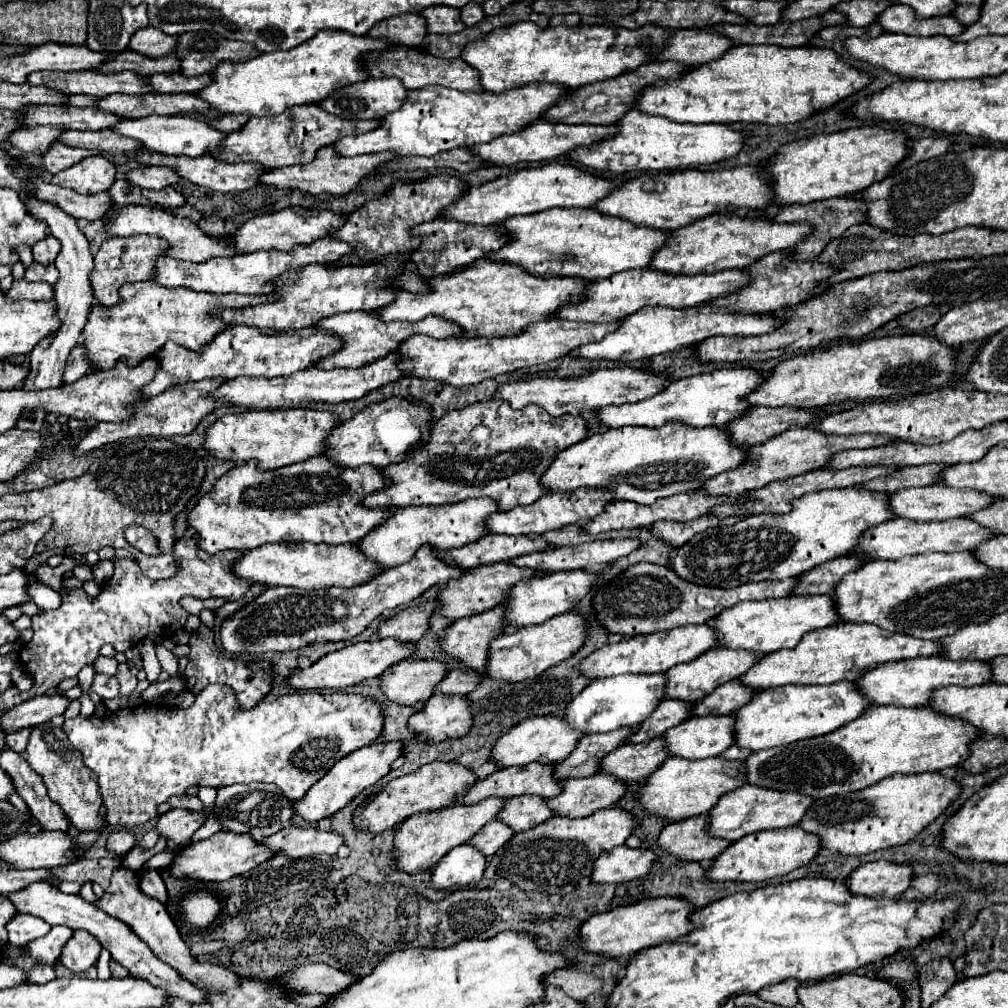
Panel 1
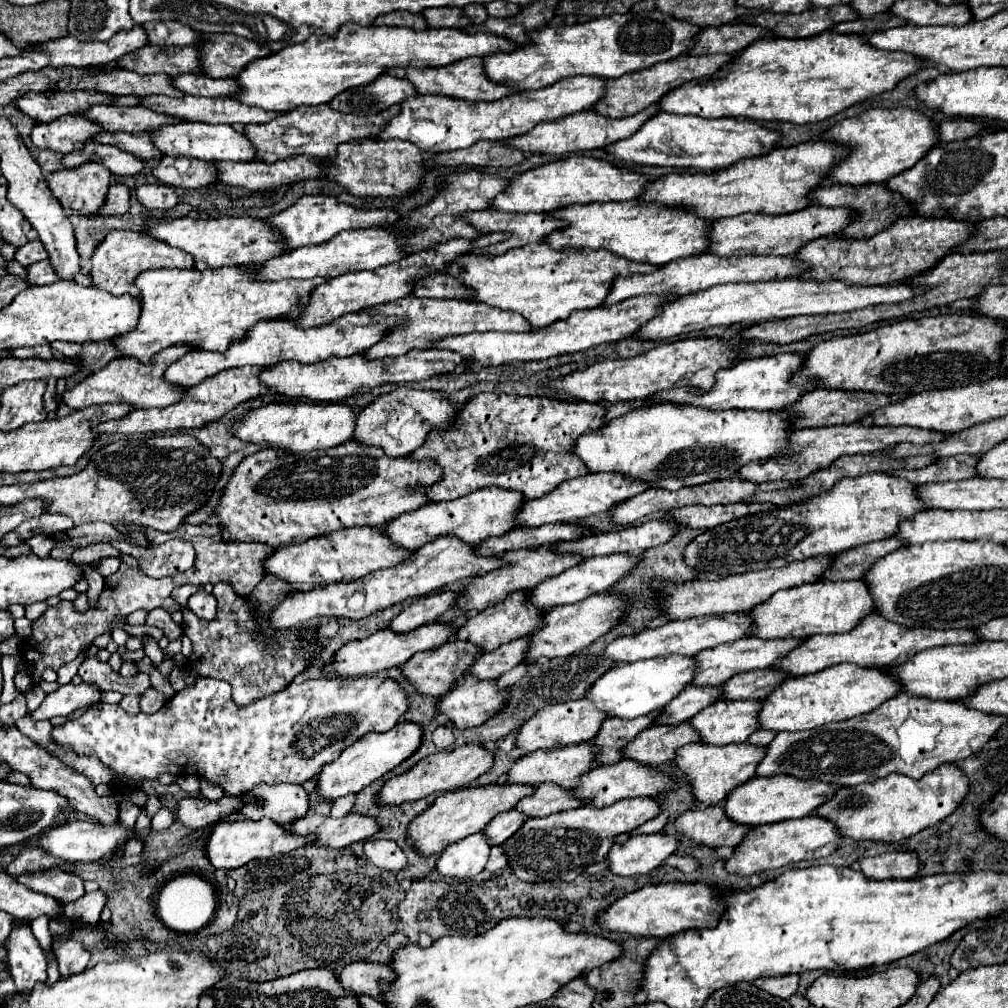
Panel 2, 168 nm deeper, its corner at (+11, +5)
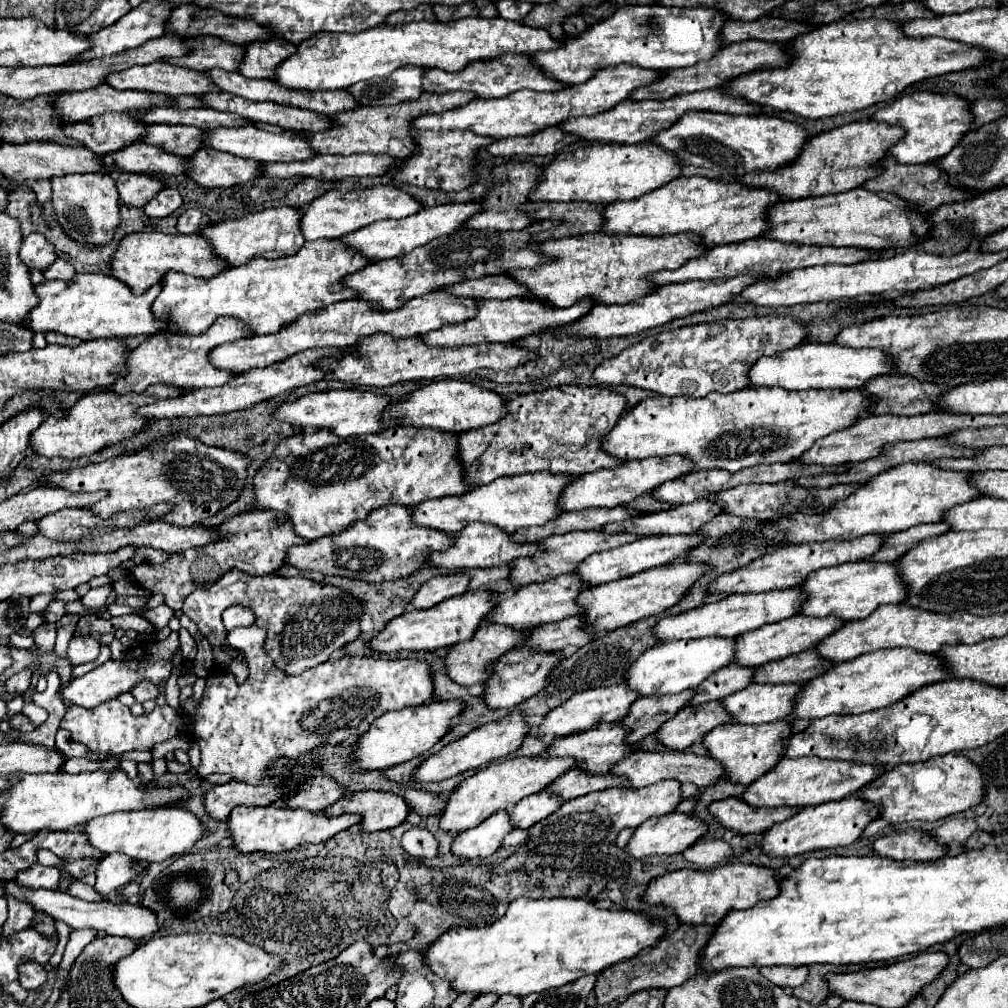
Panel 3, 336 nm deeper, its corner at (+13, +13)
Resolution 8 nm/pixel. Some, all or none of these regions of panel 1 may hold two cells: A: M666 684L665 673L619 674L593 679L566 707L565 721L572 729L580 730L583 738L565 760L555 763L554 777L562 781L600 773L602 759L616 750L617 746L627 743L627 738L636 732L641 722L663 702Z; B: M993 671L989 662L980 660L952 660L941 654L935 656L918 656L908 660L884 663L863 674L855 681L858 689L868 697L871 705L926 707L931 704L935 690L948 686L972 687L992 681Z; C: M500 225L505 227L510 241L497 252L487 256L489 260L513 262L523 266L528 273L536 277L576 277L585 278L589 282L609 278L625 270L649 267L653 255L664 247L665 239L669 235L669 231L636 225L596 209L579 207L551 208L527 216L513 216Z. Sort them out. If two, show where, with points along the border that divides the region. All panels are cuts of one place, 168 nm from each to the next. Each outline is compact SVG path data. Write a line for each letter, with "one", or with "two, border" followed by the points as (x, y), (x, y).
A: two, border (636, 727), (619, 727), (607, 732), (583, 735)
B: one
C: one

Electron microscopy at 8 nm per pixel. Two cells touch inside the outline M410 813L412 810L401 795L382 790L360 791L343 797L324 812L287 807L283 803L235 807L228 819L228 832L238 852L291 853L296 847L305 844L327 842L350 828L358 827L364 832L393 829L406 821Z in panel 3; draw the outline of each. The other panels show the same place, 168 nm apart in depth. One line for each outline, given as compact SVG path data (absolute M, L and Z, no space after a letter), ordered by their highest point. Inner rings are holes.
M360 791L349 794L325 809L328 814L362 814L358 828L366 832L389 830L401 825L412 813L401 795L387 791Z
M283 803L271 806L239 806L228 819L228 832L234 840L234 848L241 853L291 853L305 844L318 844L335 838L338 833L358 827L362 814L328 814L308 809L292 808Z

